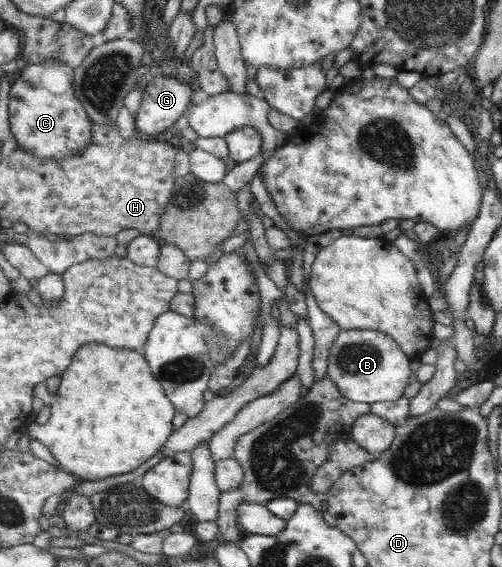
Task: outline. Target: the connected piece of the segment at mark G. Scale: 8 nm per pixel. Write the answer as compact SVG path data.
M159 75L147 83L136 130L140 136L157 136L171 128L191 109L193 90L175 76Z

